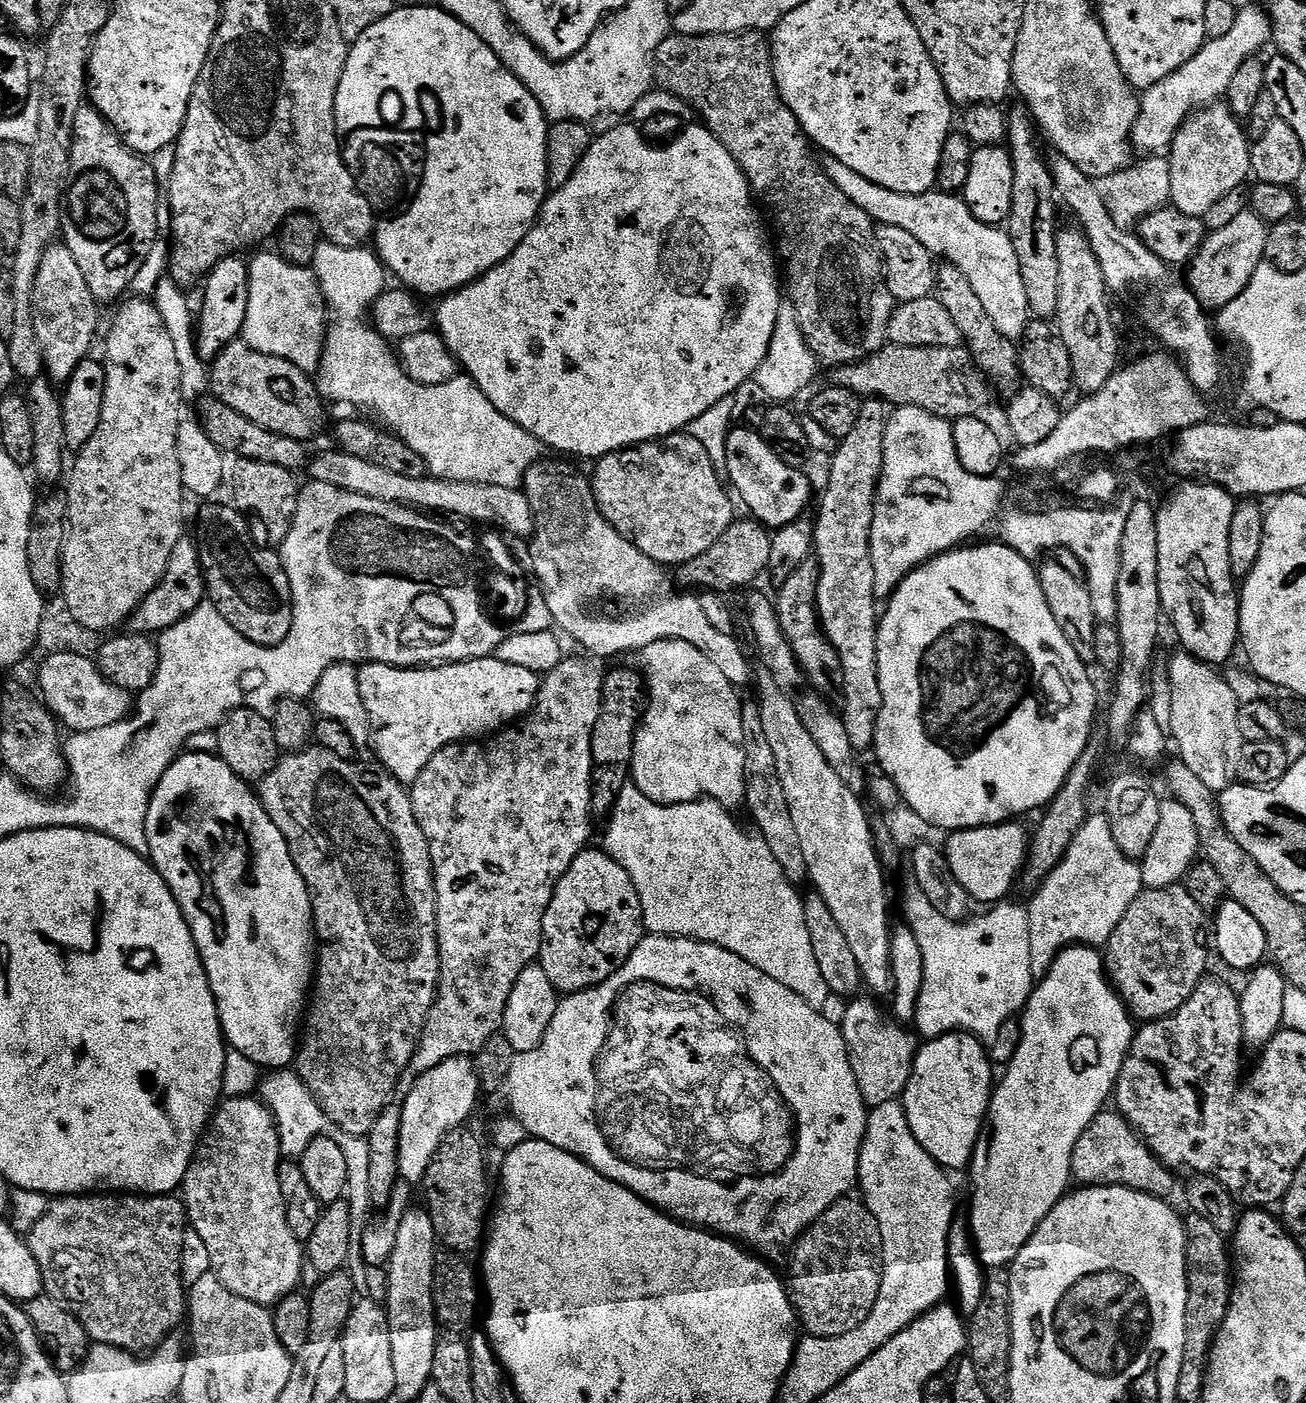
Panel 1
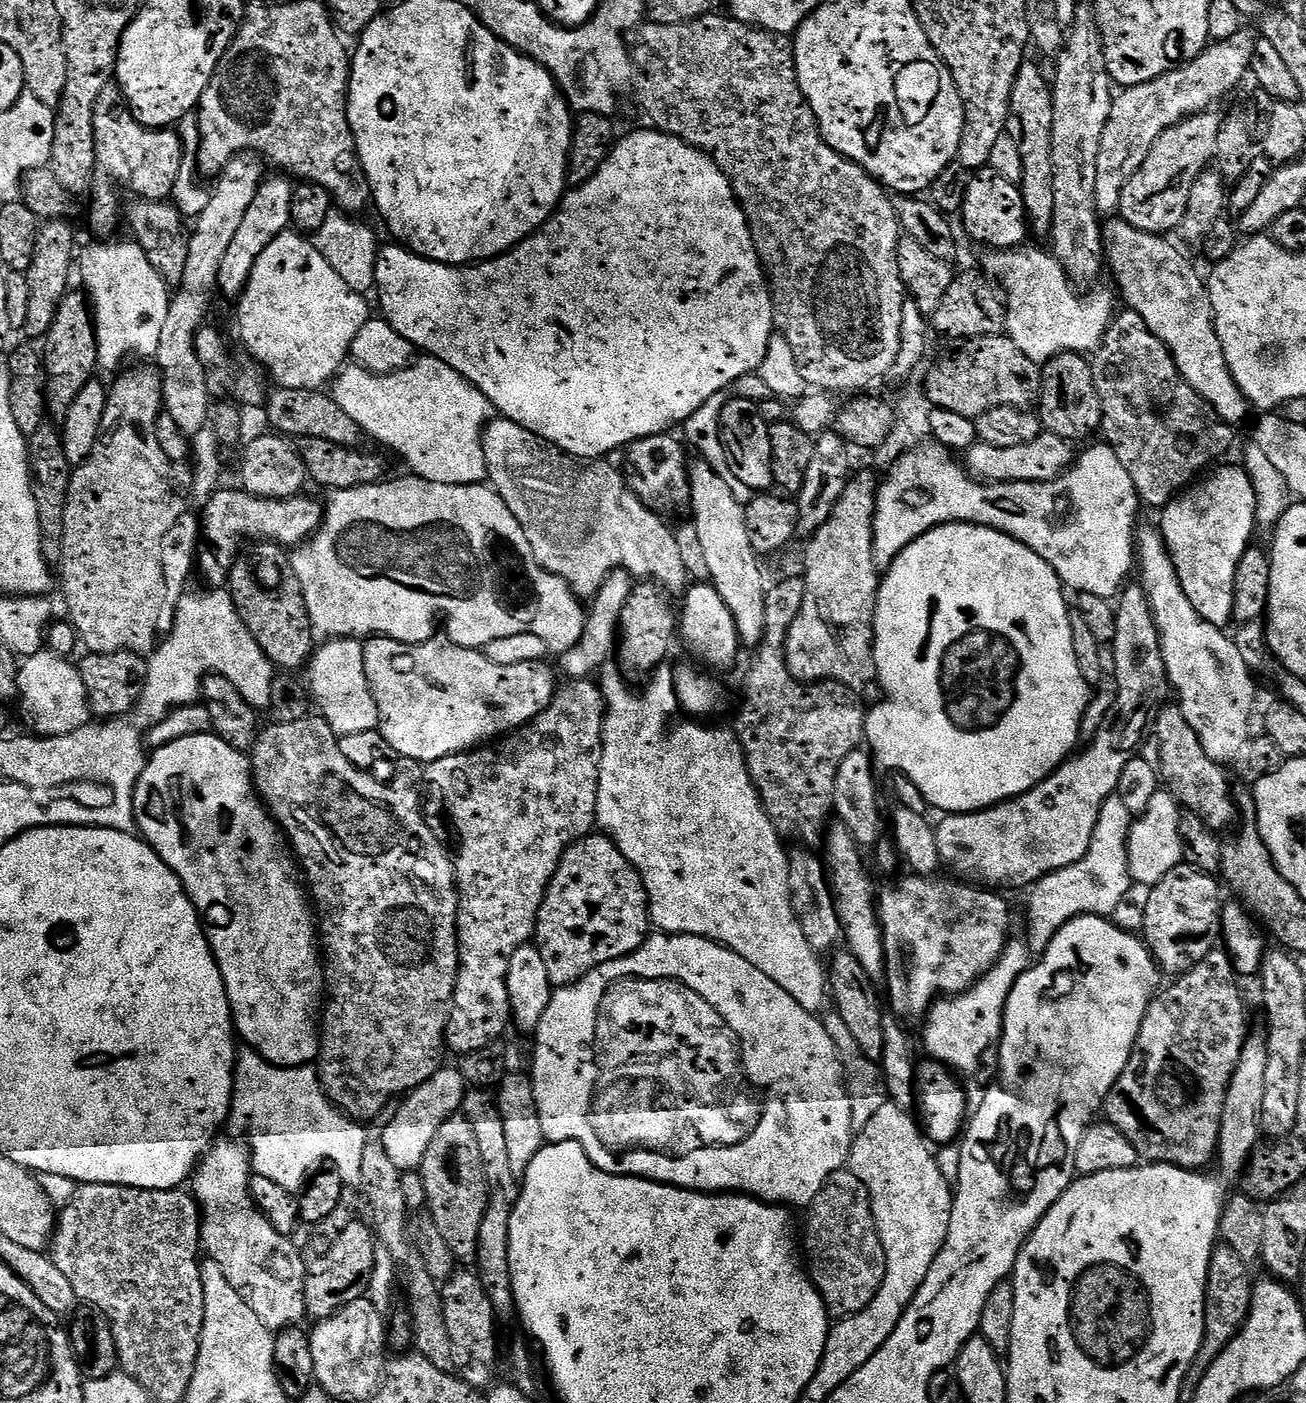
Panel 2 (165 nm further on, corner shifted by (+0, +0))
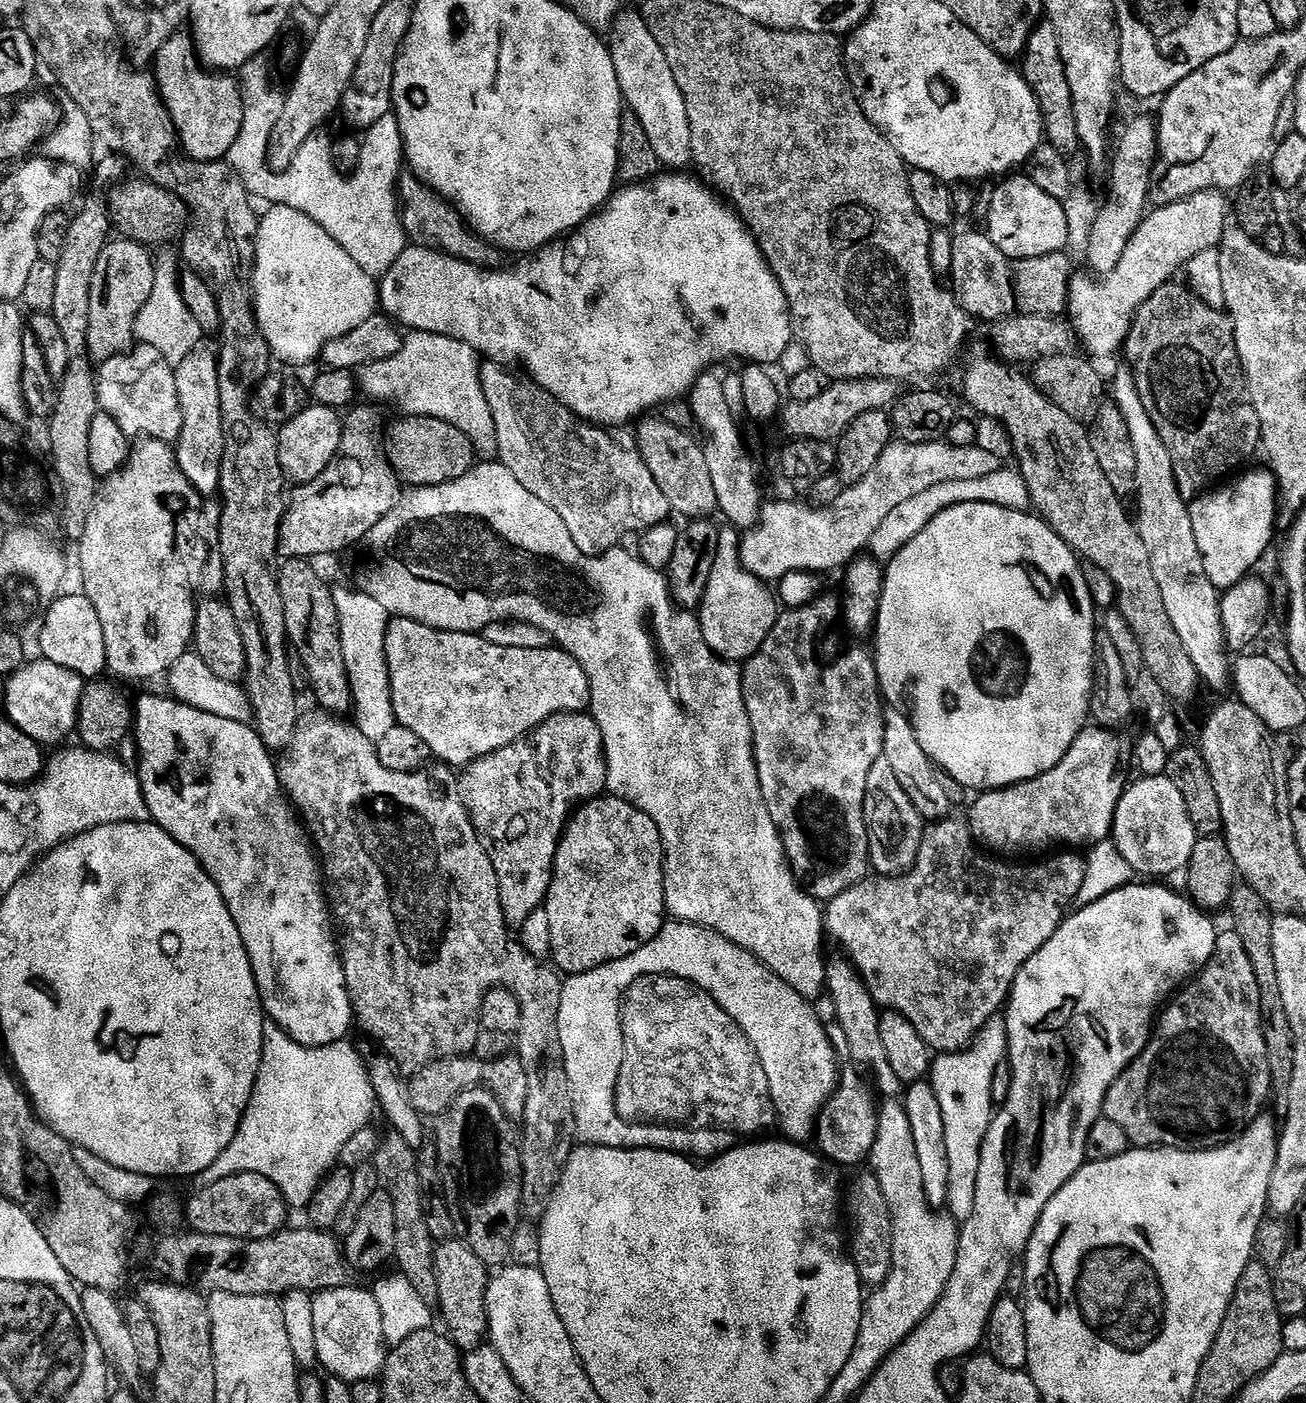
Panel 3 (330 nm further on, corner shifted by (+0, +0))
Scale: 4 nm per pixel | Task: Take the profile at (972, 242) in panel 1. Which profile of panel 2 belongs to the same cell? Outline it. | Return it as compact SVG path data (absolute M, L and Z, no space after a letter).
M1028 247L983 253L983 271L997 281L1006 293L1006 335L1039 366L1044 366L1063 352L1095 353L1114 323L1117 311L1115 298L1108 292L1079 296L1077 285L1051 251Z

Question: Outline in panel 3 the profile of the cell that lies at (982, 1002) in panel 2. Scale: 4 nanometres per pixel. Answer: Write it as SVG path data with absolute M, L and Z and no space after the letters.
M997 1014L988 1019L984 1029L964 1051L940 1054L932 1061L930 1083L938 1098L938 1106L942 1108L946 1162L950 1170L946 1208L957 1222L969 1220L974 1210L980 1151L994 1115L992 1083L1007 1055L1008 1021L1003 1015Z

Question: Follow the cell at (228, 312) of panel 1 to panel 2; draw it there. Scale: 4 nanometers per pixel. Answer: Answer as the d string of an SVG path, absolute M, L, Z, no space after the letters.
M276 174L276 177L265 179L257 190L254 202L250 204L246 212L242 226L230 243L226 256L222 259L221 270L217 276L218 288L228 296L239 298L244 295L244 289L248 287L248 279L266 246L274 242L283 232L289 231L292 224L292 204L294 201L294 184L287 175Z

